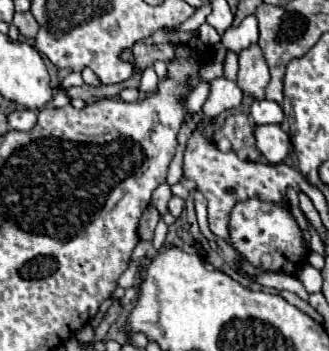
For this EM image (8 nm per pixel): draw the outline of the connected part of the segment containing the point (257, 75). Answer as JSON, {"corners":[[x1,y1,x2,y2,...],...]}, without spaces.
{"corners":[[253,44,251,48,247,48,239,54,237,86,243,90,243,94,247,94,255,100,263,100,267,84,269,84,269,68,265,64,265,58,263,58,259,46]]}

